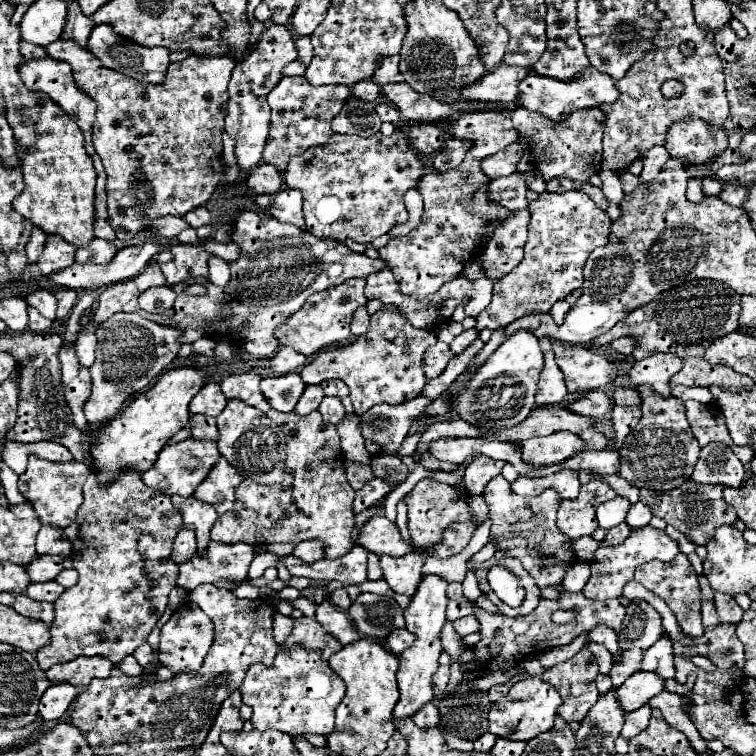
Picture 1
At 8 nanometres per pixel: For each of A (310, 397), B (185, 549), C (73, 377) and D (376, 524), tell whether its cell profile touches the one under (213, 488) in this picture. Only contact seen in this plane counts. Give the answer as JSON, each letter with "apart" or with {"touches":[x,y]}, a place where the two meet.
{"A":"apart","B":"apart","C":"apart","D":"apart"}

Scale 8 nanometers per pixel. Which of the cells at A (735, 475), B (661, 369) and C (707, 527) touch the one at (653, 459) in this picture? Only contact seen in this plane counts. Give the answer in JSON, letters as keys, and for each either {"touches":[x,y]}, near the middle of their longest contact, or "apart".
{"A":{"touches":[695,463]},"B":{"touches":[654,391]},"C":{"touches":[660,492]}}

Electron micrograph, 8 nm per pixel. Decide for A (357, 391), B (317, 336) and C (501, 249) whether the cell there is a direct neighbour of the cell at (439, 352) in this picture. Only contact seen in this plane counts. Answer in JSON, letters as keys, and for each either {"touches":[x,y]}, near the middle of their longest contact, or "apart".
{"A":{"touches":[422,360]},"B":"apart","C":"apart"}

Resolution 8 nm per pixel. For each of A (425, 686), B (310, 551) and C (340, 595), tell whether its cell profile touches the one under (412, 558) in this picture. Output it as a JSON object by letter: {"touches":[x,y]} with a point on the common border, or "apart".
{"A":{"touches":[417,586]},"B":"apart","C":"apart"}

